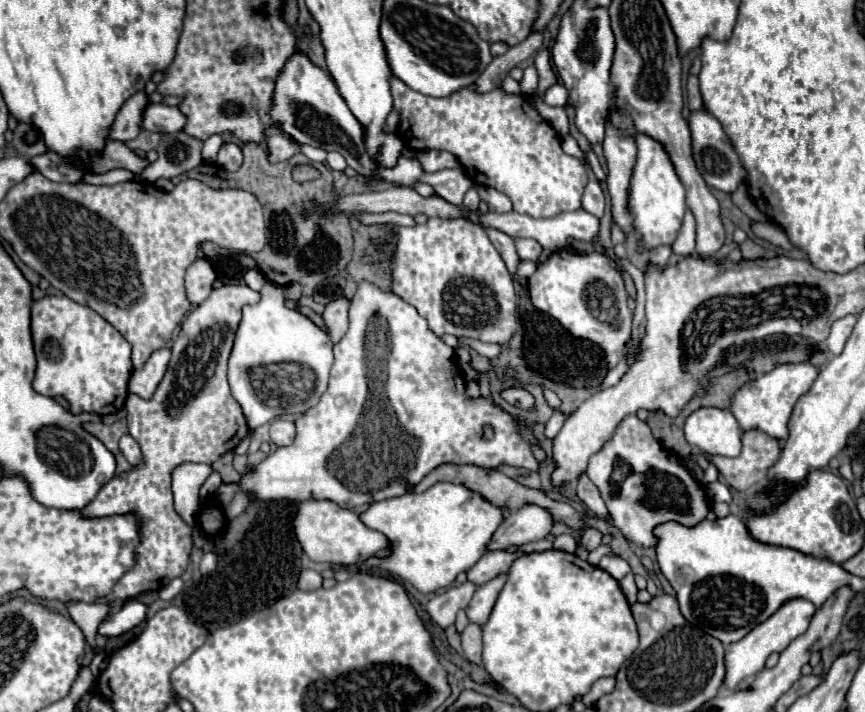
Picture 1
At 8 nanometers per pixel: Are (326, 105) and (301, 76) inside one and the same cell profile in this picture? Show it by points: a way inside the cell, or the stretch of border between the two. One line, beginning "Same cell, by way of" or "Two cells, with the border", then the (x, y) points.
Same cell, by way of (309, 93)

